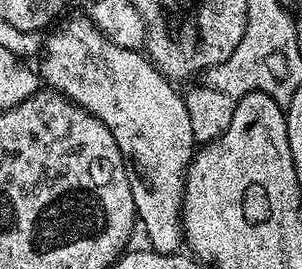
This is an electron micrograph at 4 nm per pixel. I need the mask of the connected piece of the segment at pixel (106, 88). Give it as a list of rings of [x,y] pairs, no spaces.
[[[90,19],[66,20],[50,33],[52,36],[48,40],[46,37],[42,41],[42,79],[48,89],[62,92],[74,104],[81,105],[86,112],[96,116],[106,126],[109,134],[113,134],[113,142],[117,142],[131,174],[135,215],[141,225],[141,232],[143,228],[148,242],[151,243],[148,245],[156,252],[178,253],[184,243],[183,181],[187,179],[187,167],[191,165],[191,157],[197,151],[186,99],[175,89],[178,87],[172,81],[155,69],[142,51],[117,46],[109,38],[102,36]]]

